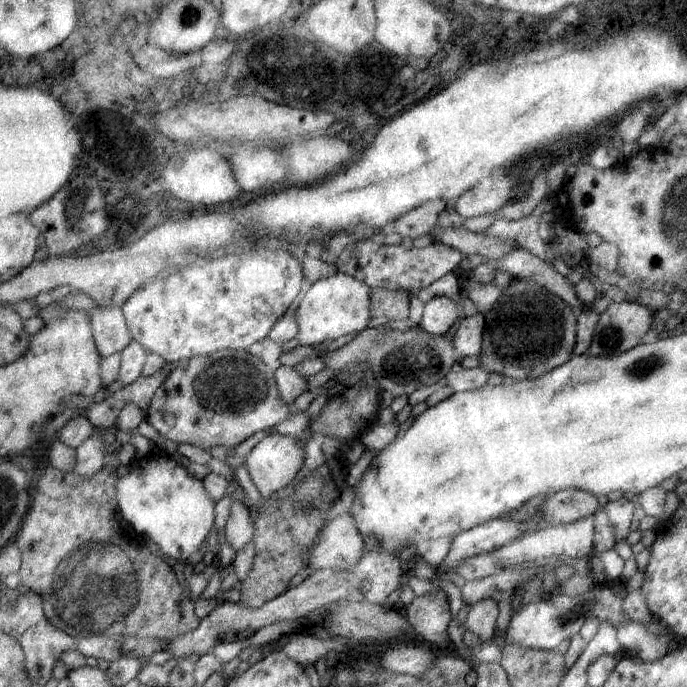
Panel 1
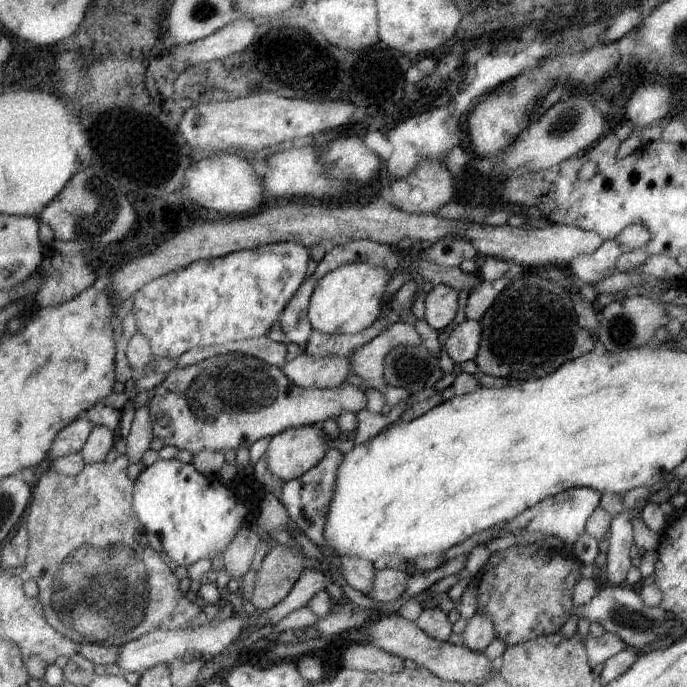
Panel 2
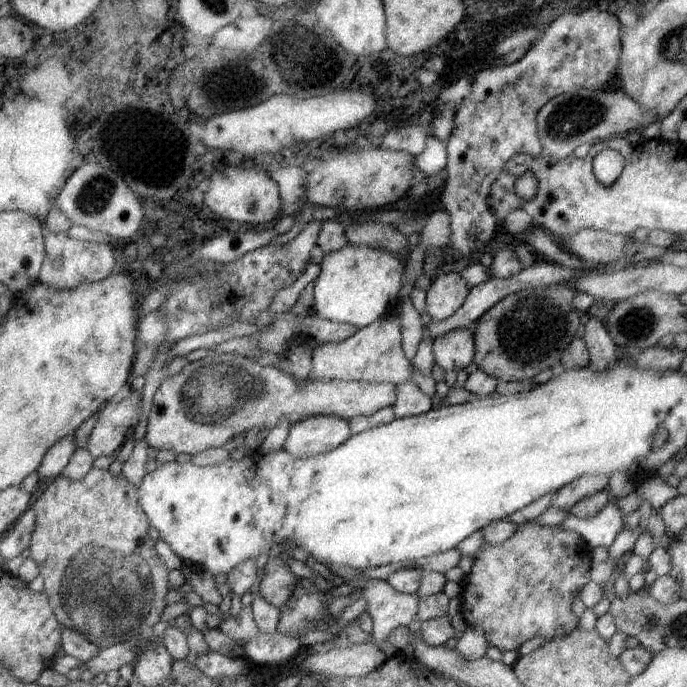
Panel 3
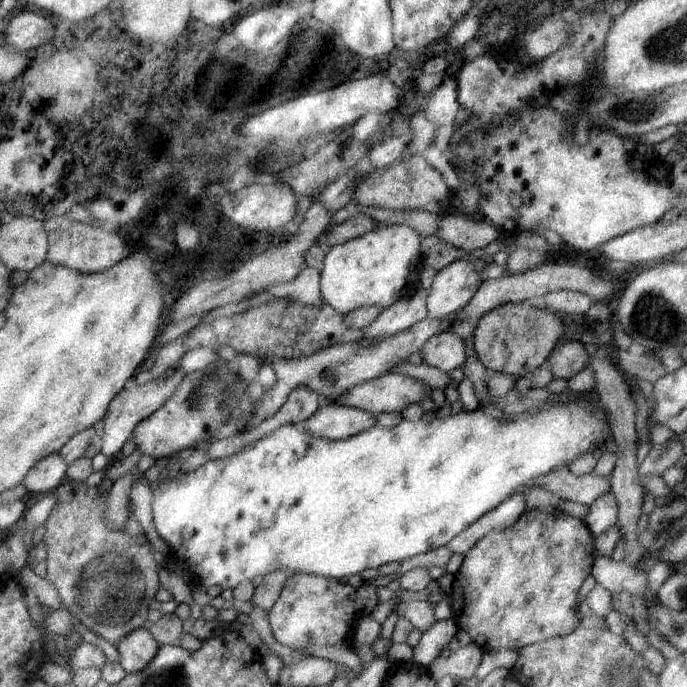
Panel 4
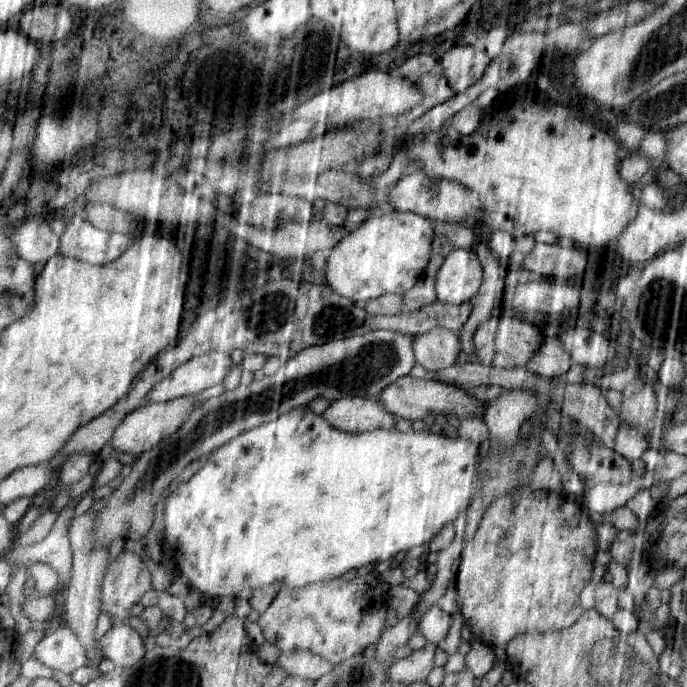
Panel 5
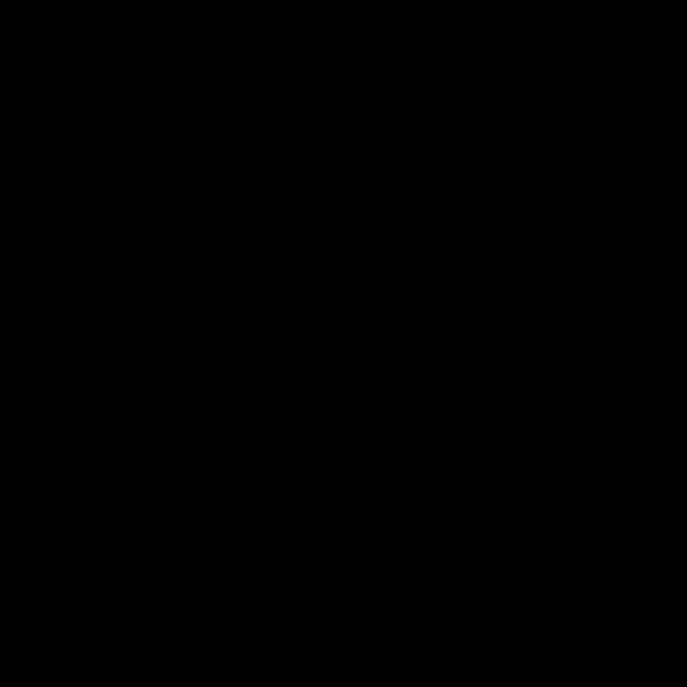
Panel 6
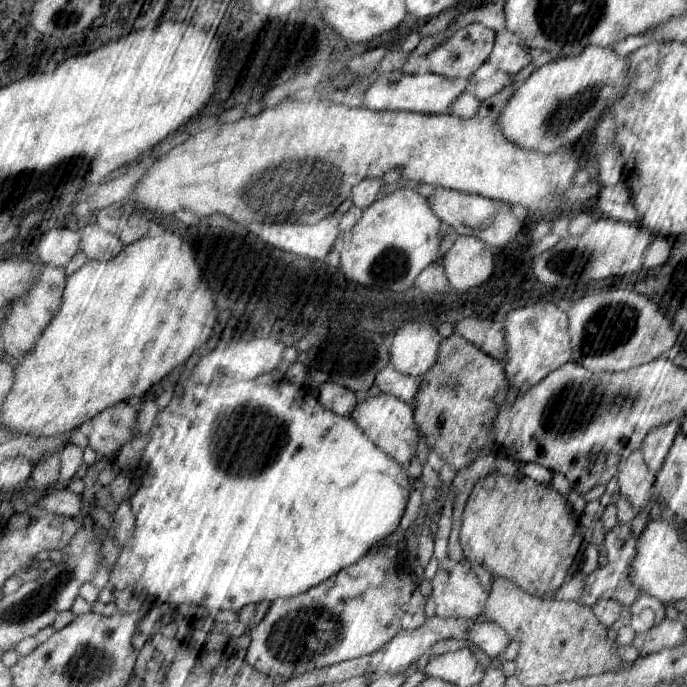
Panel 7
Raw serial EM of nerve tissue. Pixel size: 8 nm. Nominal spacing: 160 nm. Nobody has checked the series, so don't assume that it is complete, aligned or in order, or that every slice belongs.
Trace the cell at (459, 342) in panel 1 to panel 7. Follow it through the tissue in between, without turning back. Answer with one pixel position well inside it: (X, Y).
(413, 350)

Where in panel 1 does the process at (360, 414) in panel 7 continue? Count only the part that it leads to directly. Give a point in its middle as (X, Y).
(272, 464)

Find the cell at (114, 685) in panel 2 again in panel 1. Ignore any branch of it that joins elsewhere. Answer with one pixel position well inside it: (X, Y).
(91, 682)

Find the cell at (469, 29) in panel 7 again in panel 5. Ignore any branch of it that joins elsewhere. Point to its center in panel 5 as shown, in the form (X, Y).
(462, 66)

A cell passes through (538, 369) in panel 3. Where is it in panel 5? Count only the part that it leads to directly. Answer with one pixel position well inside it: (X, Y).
(498, 342)

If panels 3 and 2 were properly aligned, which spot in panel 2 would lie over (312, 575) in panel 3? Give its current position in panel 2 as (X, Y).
(312, 575)

